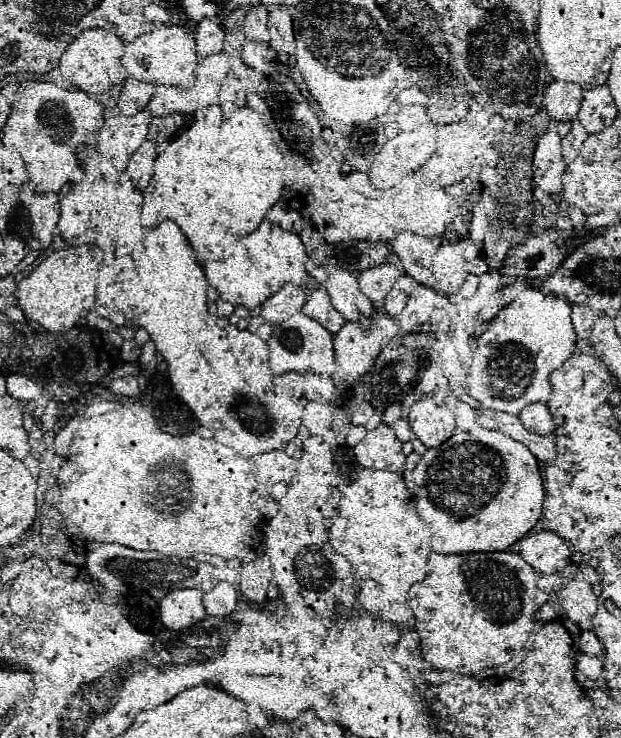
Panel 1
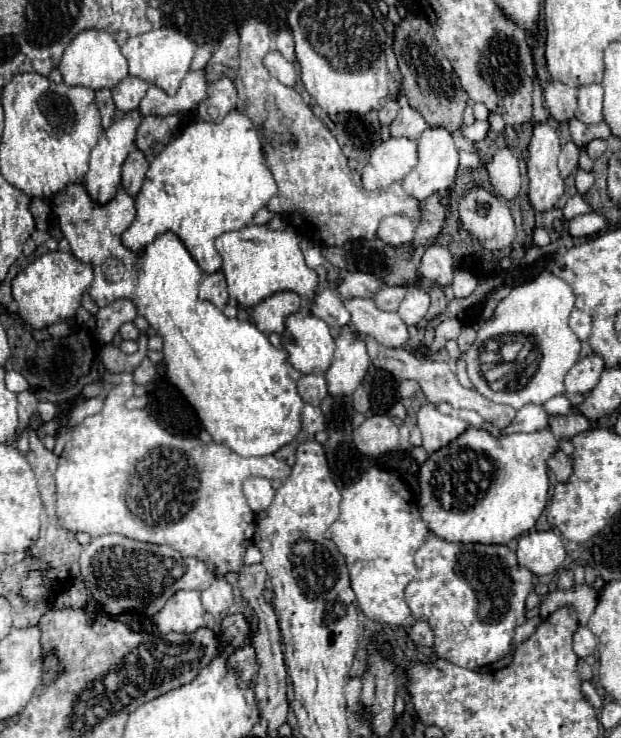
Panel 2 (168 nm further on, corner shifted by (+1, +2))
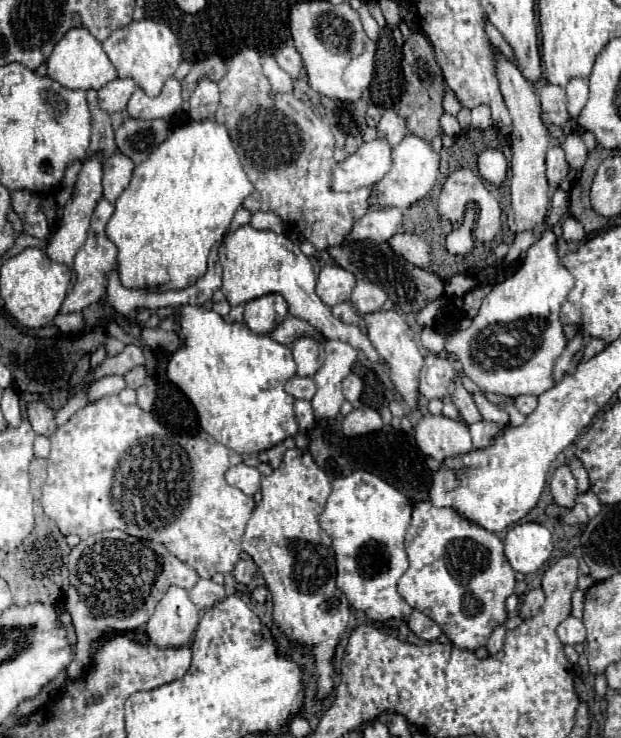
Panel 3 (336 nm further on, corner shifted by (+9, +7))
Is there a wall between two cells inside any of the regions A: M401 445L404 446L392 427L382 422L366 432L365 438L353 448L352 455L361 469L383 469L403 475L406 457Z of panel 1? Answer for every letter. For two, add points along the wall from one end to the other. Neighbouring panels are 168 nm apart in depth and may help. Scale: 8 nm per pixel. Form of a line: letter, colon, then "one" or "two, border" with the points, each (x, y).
A: one

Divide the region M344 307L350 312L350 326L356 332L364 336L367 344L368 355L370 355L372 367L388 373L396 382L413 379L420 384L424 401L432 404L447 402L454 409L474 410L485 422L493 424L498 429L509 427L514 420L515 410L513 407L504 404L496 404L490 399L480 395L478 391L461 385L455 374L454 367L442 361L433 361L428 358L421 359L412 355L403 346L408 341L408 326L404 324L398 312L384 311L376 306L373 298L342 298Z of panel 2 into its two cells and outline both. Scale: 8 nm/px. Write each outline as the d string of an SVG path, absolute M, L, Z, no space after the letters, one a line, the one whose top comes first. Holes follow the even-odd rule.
M352 297L342 298L342 301L351 315L349 324L358 334L376 339L385 347L403 347L408 341L408 326L398 316L398 312L384 311L378 308L373 298Z
M364 336L367 344L368 355L370 355L372 367L388 373L396 382L401 380L413 379L420 384L422 397L424 401L432 404L447 402L454 409L474 410L485 422L493 424L498 429L509 427L514 420L515 410L513 407L504 404L496 404L490 399L480 395L478 391L469 389L461 385L455 374L454 367L448 366L448 363L442 361L433 361L428 358L421 359L419 356L412 355L403 347L385 347L378 343L376 339Z

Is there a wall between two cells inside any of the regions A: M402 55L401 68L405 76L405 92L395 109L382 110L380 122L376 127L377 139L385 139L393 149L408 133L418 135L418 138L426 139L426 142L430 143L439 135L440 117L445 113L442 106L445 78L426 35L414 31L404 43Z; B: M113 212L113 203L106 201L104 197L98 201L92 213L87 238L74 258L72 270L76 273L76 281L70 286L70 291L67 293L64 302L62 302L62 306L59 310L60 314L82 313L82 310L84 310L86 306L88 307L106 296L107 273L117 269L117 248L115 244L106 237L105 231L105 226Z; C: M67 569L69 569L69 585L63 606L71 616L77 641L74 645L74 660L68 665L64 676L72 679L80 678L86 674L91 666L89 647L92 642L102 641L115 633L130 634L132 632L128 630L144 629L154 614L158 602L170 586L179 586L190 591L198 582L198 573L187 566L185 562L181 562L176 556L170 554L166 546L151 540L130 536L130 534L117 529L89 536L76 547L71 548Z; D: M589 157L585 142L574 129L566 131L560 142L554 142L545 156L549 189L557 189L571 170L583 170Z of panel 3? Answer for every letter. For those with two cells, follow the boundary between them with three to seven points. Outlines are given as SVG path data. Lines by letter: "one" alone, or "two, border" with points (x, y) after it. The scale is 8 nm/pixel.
A: two, border (394, 110), (404, 119), (405, 127), (409, 132)
B: one
C: one
D: two, border (559, 142), (558, 145), (563, 151), (565, 161), (570, 168)

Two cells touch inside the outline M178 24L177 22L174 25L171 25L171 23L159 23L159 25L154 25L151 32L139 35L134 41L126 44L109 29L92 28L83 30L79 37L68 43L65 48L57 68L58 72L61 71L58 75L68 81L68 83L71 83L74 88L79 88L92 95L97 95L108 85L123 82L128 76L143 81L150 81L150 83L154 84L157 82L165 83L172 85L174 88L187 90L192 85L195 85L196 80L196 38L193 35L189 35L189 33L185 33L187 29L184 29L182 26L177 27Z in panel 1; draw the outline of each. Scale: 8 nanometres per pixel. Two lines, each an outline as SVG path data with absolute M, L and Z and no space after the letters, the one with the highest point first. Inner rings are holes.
M159 23L149 33L139 35L134 41L125 44L125 51L122 55L122 64L127 69L128 76L150 81L156 84L165 83L174 88L187 90L195 85L195 69L197 59L195 59L195 40L196 38L182 26L177 27L179 23Z
M103 28L83 30L73 42L68 43L57 71L59 77L71 83L74 88L97 95L108 85L123 82L128 77L127 69L122 64L125 44L113 31Z

